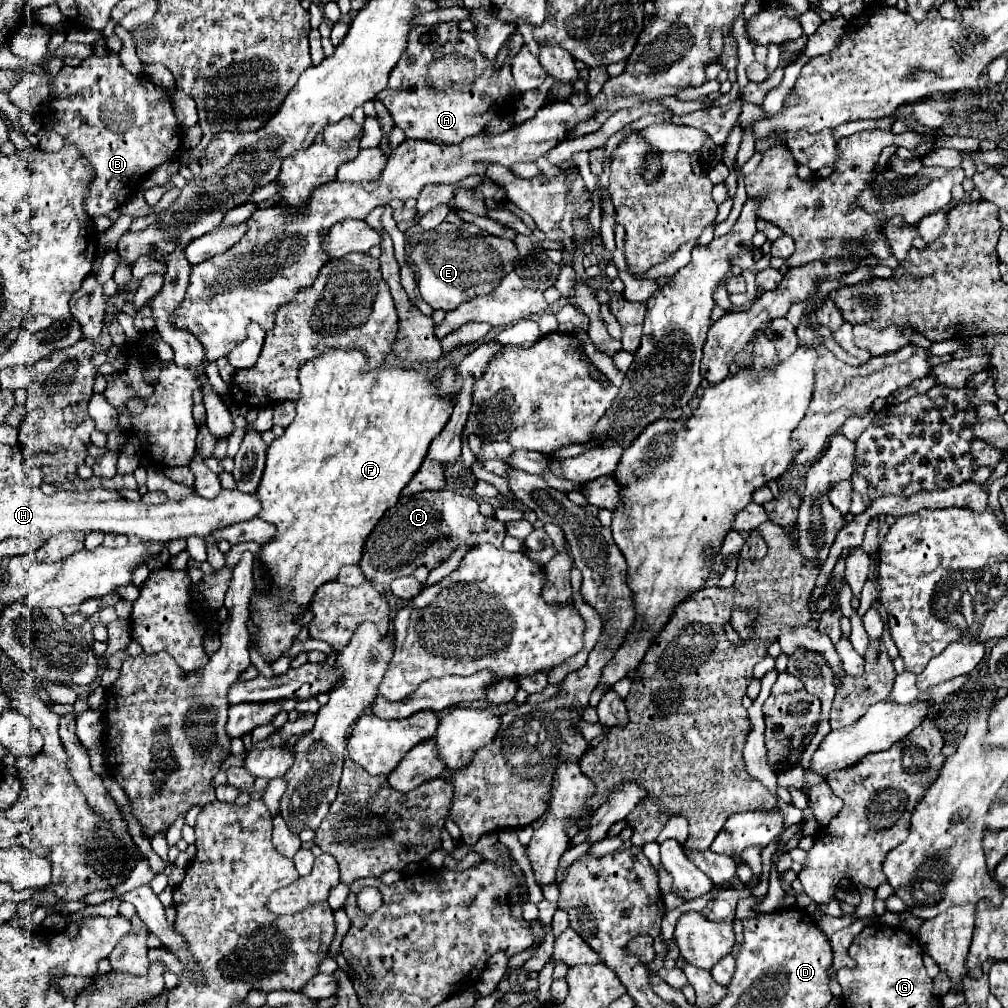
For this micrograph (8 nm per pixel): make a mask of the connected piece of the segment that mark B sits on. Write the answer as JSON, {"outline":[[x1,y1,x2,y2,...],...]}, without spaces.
{"outline":[[109,52,105,58,89,56,79,66,63,66,51,86,53,94,53,114,51,122,45,124,39,132,39,148,41,150,61,150,67,144,75,144,81,148,83,156,91,162,95,168,95,182,91,184,89,198,85,204,85,210,91,218,95,216,107,216,111,210,117,210,125,198,135,192,141,184,141,180,163,162,169,162,177,156,181,146,181,128,175,120,171,96,157,88,151,80,143,76,133,76,123,68,119,62,119,54]]}

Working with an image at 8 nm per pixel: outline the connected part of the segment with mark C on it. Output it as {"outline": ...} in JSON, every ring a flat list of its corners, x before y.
{"outline":[[419,492,413,496,401,496,401,500,385,512,375,530,365,542,363,558,359,562,369,582,389,584,397,576,409,576,417,566,435,568,455,548,477,546,489,542,501,546,505,538,505,526,497,518,485,518,479,514,477,500,461,492]]}

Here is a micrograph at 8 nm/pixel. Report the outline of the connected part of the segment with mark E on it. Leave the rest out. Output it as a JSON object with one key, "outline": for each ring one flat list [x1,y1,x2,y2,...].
{"outline":[[449,222,425,232,425,240,411,250,421,298,435,310,455,310,461,302,467,302,477,294,491,294,513,270,515,258,517,250,513,240,487,234,473,224,457,228]]}

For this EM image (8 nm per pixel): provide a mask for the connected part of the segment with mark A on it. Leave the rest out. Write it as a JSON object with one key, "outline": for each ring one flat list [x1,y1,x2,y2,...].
{"outline":[[441,22,435,26,415,26,409,30,407,38,409,38,409,46,403,52,403,58,395,64,395,70,391,70,387,90,379,94,379,100,385,104,395,126,405,132,407,140,459,144,467,136,483,134,483,128,495,116,495,108,505,102,511,102,517,96,515,82,511,78,509,60,519,52,519,46,523,44,523,38,519,32,515,32,509,38,511,56,507,58,507,64,499,72,493,70,493,62,487,62,487,58,479,54,475,34,463,32,457,22]]}

